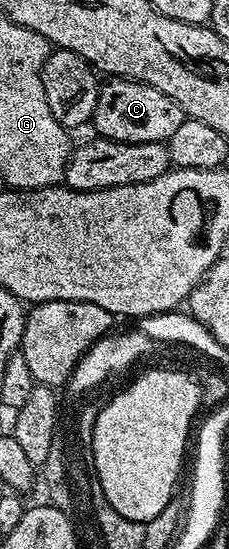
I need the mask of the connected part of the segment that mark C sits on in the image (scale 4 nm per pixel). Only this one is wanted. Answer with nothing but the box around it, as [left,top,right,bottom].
[93,77,184,143]

